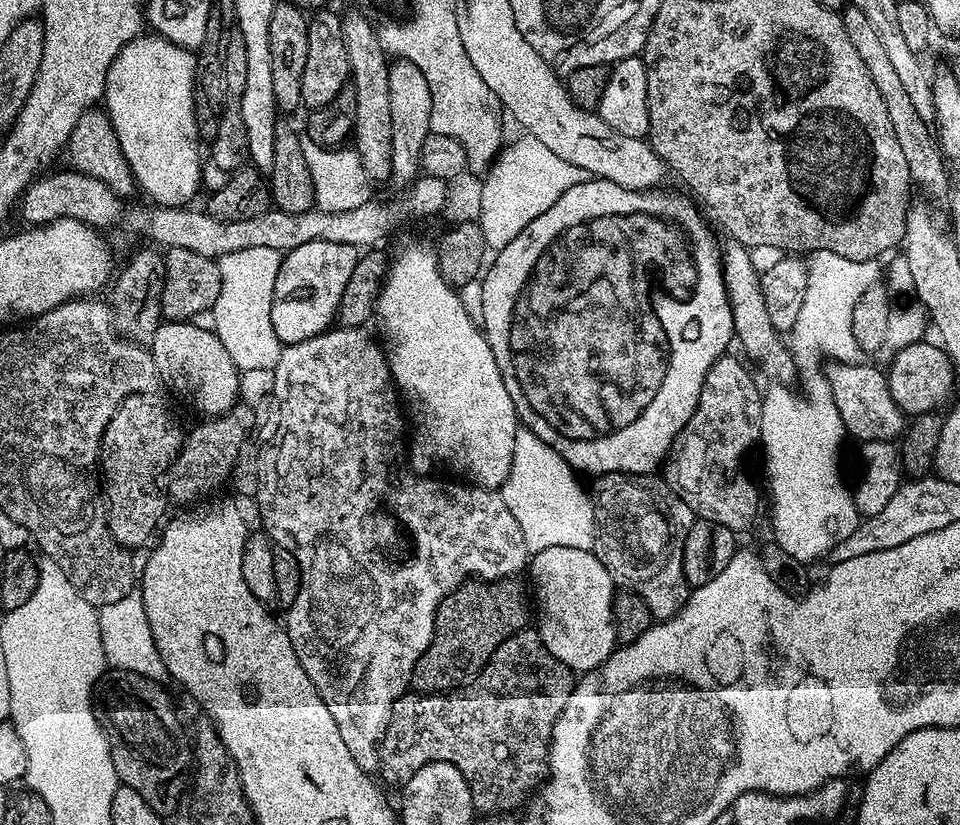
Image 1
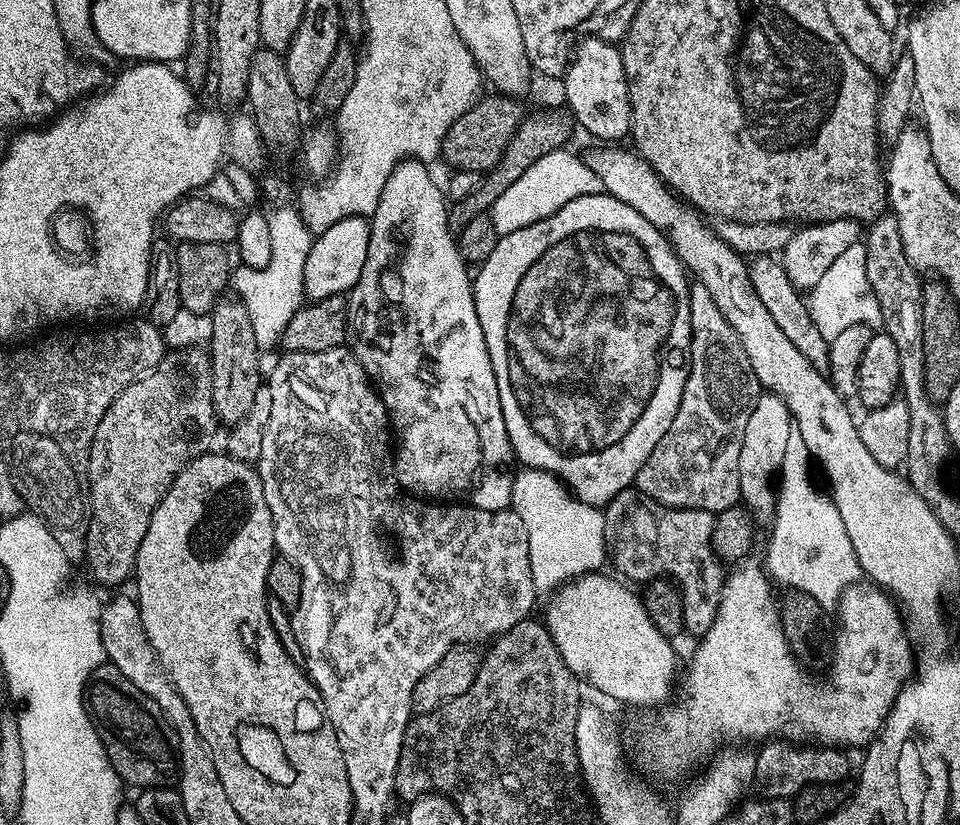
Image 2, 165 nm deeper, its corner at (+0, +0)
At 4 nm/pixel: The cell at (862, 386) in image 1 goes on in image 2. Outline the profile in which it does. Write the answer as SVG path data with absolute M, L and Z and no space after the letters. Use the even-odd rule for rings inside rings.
M775 255L753 256L748 264L748 277L754 286L754 294L762 298L762 306L770 310L770 318L778 322L778 330L782 330L782 334L786 334L786 338L790 338L790 342L798 346L798 354L802 354L802 358L806 358L810 366L827 373L829 341L824 339L822 330L814 326L811 307L806 303L805 297L804 300L800 297L803 295L790 282L783 263Z

